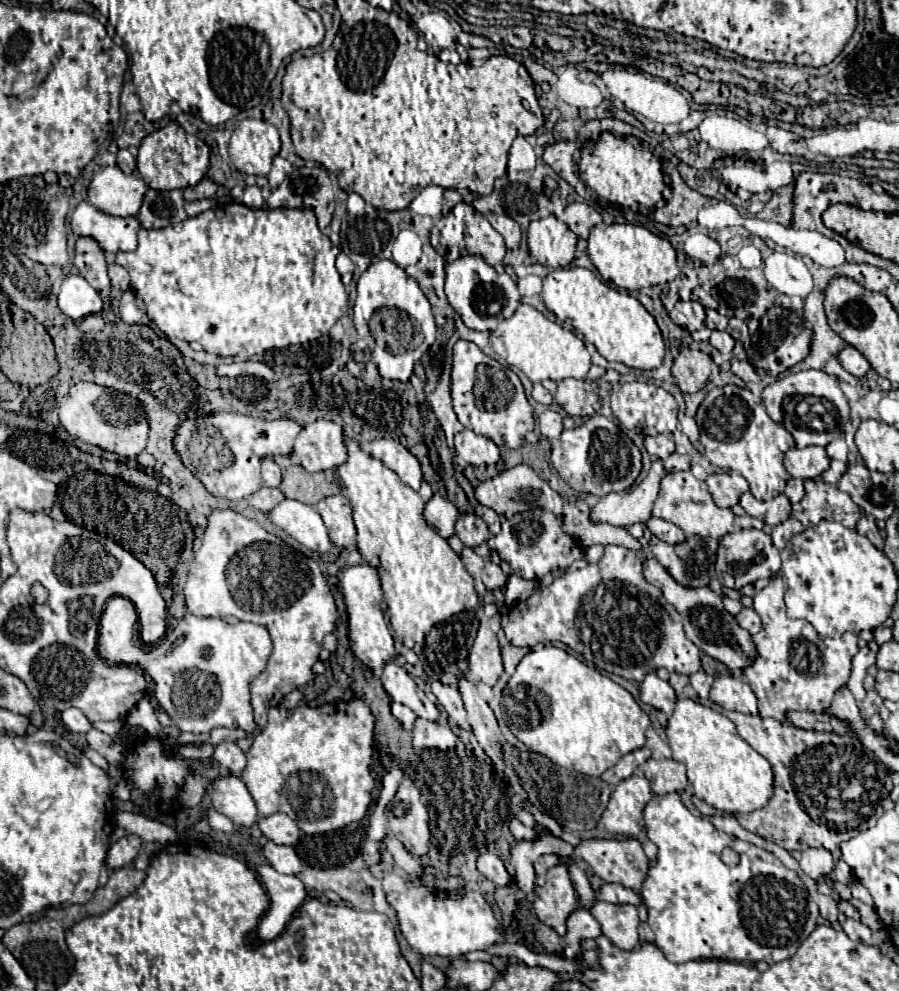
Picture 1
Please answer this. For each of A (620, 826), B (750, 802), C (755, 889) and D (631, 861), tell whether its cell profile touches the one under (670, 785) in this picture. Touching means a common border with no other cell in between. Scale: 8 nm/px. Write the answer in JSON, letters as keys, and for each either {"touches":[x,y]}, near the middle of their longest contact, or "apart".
{"A":{"touches":[648,781]},"B":{"touches":[683,767]},"C":{"touches":[666,793]},"D":"apart"}

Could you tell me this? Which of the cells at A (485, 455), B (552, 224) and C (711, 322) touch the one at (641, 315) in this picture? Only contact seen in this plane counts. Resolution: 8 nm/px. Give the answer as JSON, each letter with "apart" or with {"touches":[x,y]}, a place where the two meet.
{"A":"apart","B":{"touches":[560,267]},"C":"apart"}

